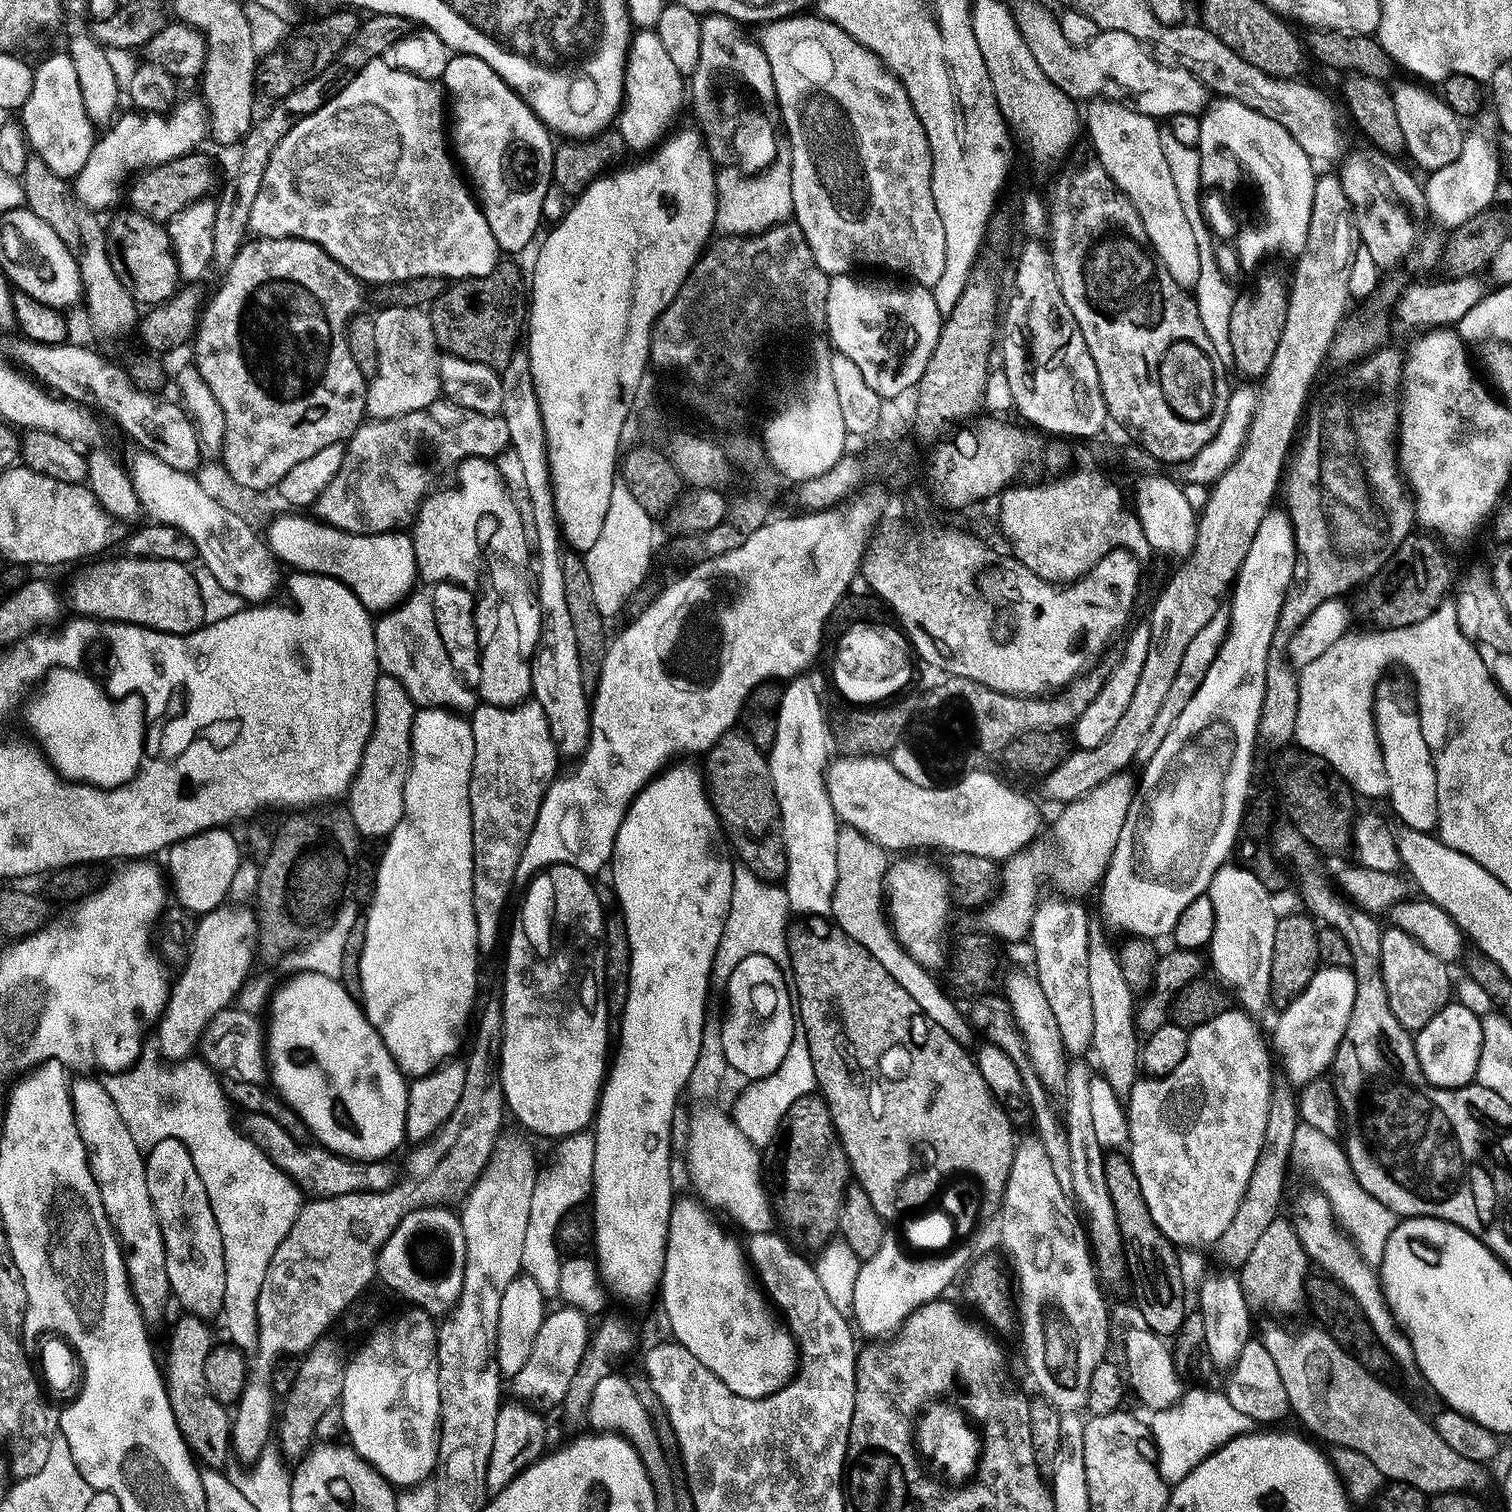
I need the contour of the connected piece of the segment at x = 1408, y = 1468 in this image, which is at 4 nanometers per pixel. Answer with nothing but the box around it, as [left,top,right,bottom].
[1262,1324,1488,1494]

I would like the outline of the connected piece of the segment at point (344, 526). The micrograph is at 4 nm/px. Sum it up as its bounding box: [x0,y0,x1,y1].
[315,402,510,535]

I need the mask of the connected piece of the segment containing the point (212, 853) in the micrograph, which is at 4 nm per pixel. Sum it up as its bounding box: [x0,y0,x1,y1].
[166,827,242,916]

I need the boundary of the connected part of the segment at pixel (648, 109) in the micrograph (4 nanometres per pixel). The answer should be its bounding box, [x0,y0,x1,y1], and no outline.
[618,28,686,149]

